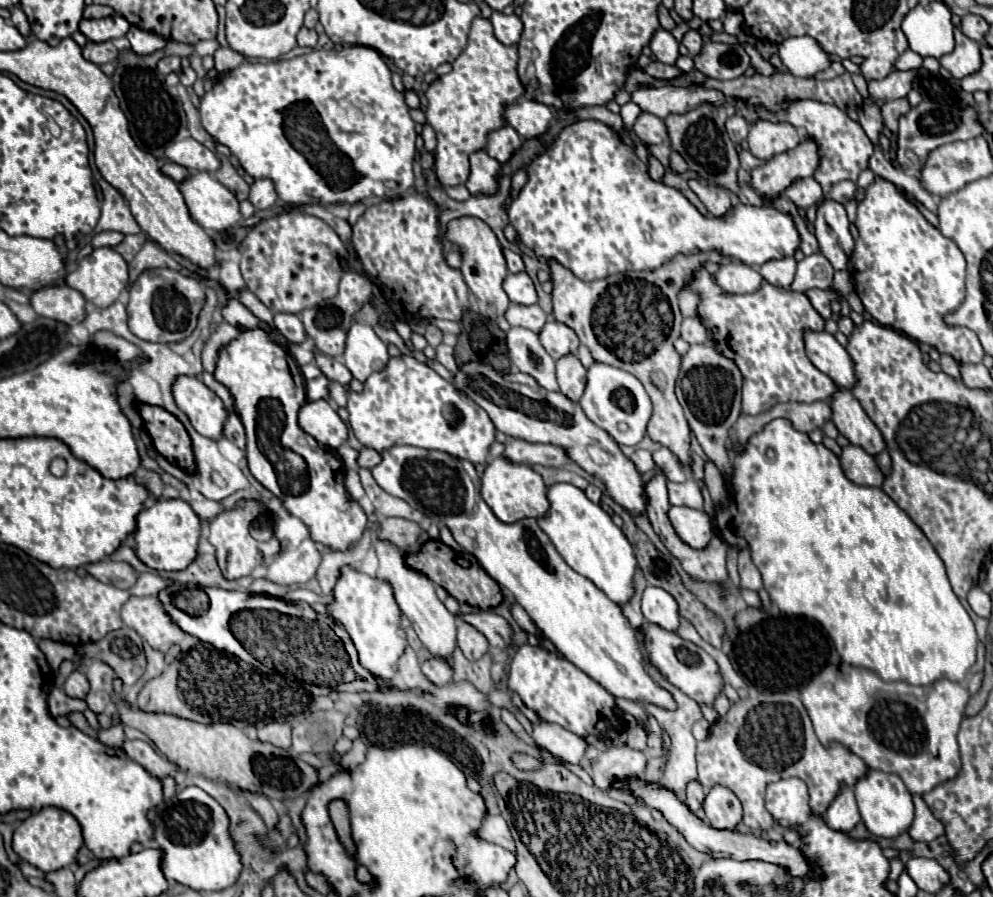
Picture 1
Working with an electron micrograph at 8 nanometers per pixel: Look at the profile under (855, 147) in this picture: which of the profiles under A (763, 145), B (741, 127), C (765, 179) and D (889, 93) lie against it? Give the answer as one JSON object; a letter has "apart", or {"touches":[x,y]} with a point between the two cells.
{"A":{"touches":[778,121]},"B":{"touches":[743,117]},"C":{"touches":[818,151]},"D":"apart"}

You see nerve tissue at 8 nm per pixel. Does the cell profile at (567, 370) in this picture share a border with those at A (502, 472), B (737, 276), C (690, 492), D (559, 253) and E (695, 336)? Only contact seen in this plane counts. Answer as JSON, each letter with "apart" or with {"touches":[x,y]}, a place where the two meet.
{"A":"apart","B":"apart","C":"apart","D":"apart","E":"apart"}

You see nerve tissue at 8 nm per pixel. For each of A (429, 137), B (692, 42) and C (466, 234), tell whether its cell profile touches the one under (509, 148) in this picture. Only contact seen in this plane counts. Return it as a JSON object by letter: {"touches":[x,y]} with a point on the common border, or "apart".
{"A":"apart","B":"apart","C":"apart"}

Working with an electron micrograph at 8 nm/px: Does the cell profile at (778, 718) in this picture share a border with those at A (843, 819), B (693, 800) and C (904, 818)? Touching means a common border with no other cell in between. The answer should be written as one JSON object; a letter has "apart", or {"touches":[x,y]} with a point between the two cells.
{"A":{"touches":[835,796]},"B":{"touches":[701,784]},"C":{"touches":[860,777]}}

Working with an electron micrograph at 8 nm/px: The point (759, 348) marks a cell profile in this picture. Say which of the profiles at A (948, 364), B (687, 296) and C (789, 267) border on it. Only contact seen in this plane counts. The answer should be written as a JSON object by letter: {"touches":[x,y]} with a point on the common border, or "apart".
{"A":"apart","B":{"touches":[699,295]},"C":{"touches":[775,285]}}

